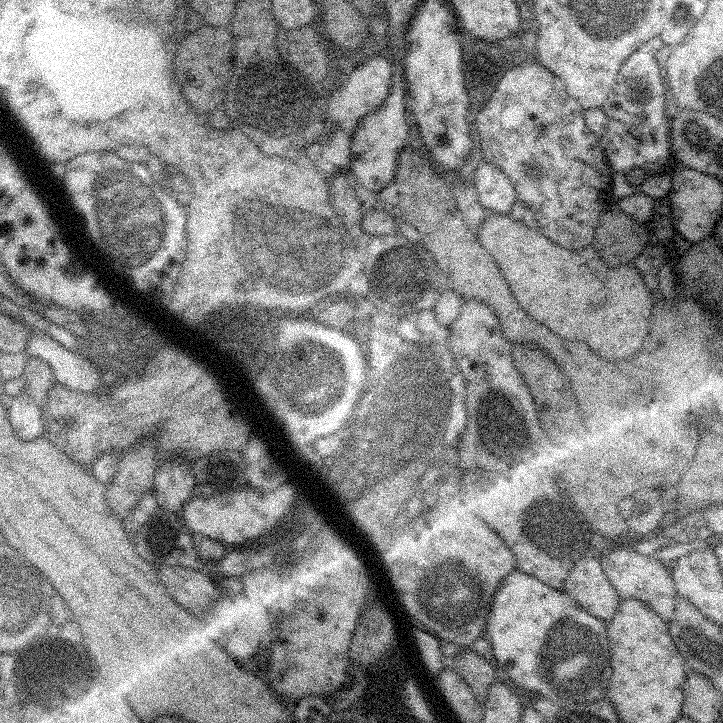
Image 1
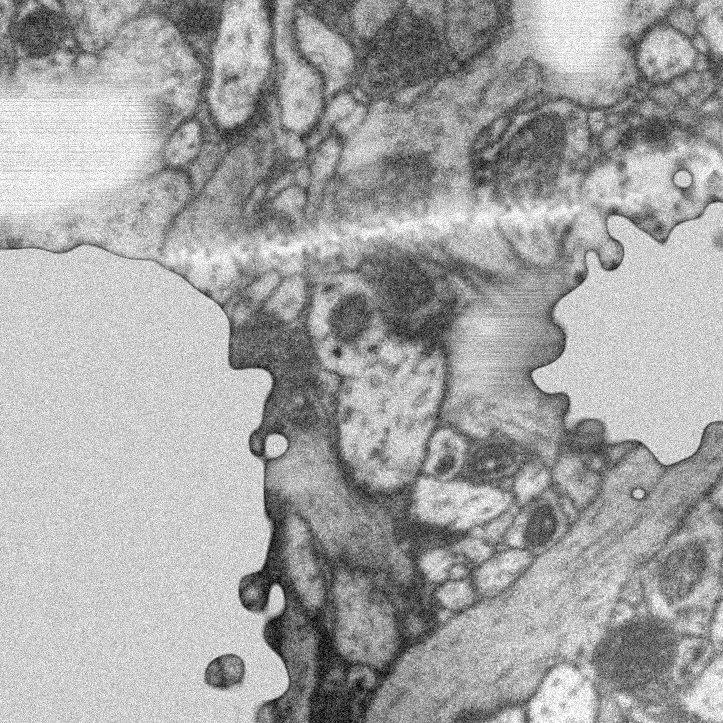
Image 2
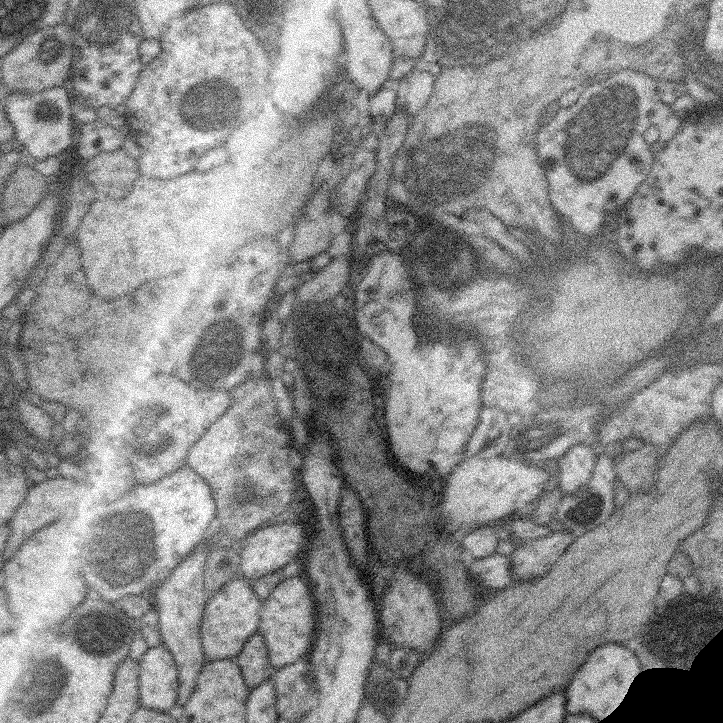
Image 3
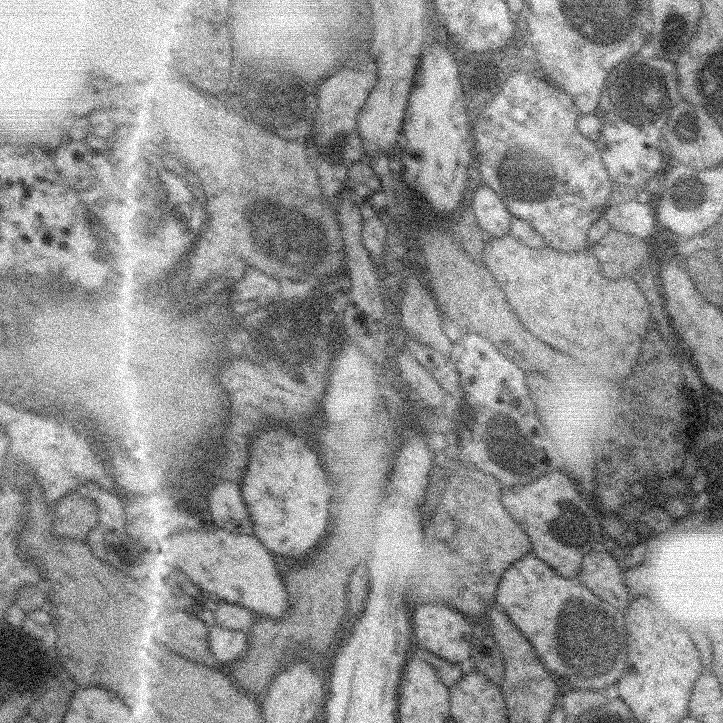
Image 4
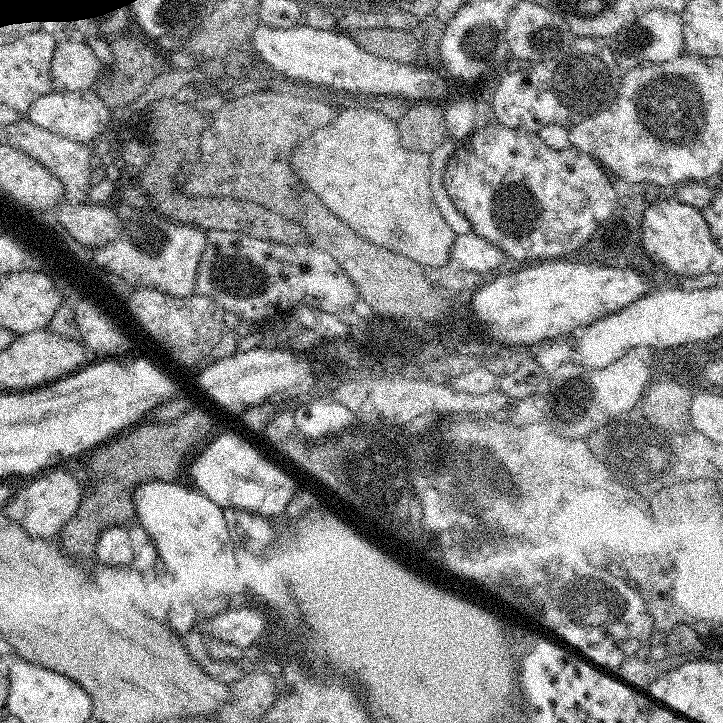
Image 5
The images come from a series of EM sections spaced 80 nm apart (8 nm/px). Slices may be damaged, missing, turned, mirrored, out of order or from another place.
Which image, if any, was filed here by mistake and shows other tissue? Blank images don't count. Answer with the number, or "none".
none

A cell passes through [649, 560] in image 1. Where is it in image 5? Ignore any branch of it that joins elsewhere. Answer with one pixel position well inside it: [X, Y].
[69, 162]

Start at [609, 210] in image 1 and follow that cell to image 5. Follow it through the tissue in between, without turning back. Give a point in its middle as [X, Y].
[422, 128]

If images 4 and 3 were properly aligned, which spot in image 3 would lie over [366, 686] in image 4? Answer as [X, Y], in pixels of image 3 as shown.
[341, 608]

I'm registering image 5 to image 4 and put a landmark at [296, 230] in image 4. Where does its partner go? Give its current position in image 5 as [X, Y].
[490, 458]

